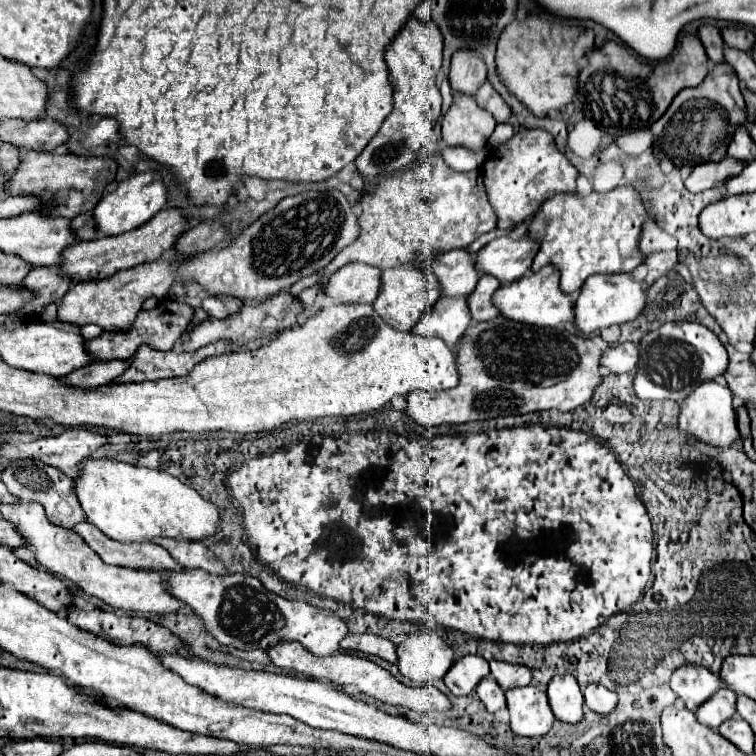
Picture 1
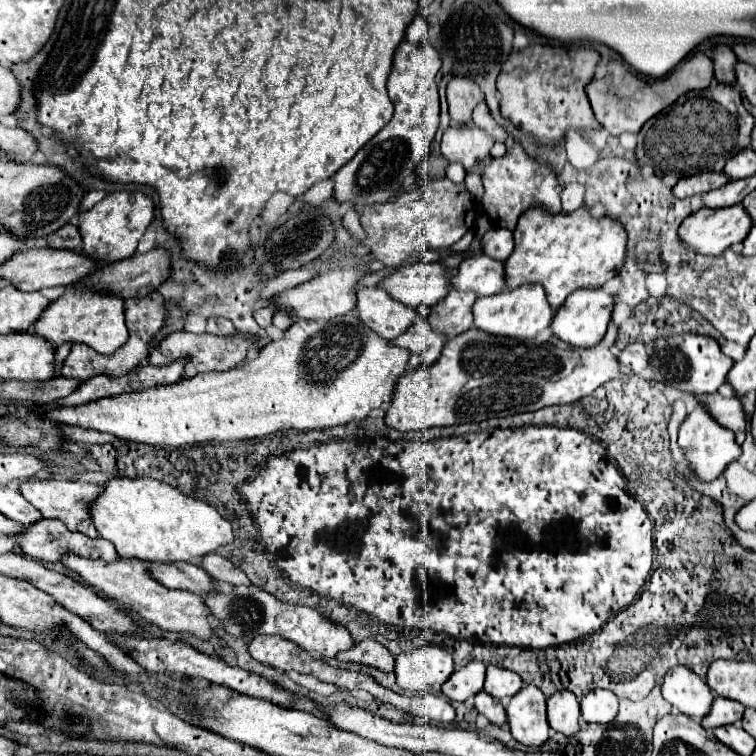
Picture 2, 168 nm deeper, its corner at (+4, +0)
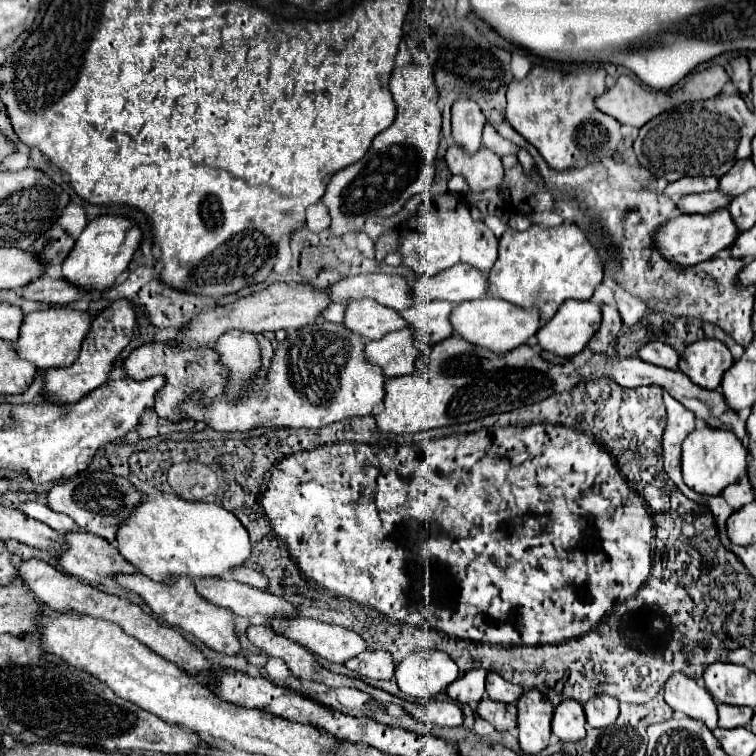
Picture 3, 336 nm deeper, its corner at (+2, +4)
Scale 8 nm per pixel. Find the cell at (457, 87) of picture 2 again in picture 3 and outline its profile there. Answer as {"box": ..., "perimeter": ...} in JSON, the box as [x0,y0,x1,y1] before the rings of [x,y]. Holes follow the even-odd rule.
{"box":[451,98,485,152],"perimeter":[[[459,98],[451,106],[451,124],[453,124],[453,140],[463,146],[467,152],[475,152],[481,146],[481,130],[485,124],[485,116],[477,102],[469,98]]]}

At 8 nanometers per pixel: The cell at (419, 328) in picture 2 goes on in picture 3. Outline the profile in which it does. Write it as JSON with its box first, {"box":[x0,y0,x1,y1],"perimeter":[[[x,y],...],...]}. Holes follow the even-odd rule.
{"box":[365,328,419,376],"perimeter":[[[403,328],[383,336],[381,340],[367,342],[365,356],[369,362],[383,368],[385,376],[403,376],[415,372],[415,360],[419,356],[417,342],[411,328]]]}

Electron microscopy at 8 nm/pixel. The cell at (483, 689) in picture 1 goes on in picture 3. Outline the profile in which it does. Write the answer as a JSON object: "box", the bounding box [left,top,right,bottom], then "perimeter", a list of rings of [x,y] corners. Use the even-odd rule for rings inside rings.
{"box":[477,698,517,730],"perimeter":[[[483,698],[477,706],[477,714],[495,726],[495,730],[513,730],[517,726],[517,708],[515,704],[493,702],[491,698]]]}

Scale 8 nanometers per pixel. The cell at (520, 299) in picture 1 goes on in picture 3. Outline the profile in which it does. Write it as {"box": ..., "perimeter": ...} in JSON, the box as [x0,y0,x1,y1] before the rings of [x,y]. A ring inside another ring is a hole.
{"box":[451,296,541,354],"perimeter":[[[487,296],[481,300],[469,300],[459,304],[451,314],[451,322],[455,326],[455,336],[463,336],[463,340],[475,346],[483,346],[503,354],[525,344],[541,328],[541,312],[535,310],[535,306],[521,308],[507,300]]]}

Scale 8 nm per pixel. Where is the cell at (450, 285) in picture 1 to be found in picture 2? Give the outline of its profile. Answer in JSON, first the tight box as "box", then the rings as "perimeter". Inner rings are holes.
{"box":[377,262,451,308],"perimeter":[[[415,262],[385,276],[377,286],[389,292],[391,298],[397,298],[397,302],[417,308],[433,306],[443,300],[451,290],[451,280],[445,266]]]}

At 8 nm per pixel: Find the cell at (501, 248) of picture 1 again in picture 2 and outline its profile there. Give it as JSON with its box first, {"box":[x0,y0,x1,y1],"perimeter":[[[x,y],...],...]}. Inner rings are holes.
{"box":[453,252,505,296],"perimeter":[[[479,252],[459,264],[453,274],[453,288],[477,296],[493,296],[505,288],[505,266]]]}

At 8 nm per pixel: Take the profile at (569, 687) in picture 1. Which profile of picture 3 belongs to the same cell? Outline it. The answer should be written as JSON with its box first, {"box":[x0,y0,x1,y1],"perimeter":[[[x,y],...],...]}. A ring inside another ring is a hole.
{"box":[551,698,585,742],"perimeter":[[[573,698],[563,700],[553,712],[551,728],[553,728],[553,734],[563,742],[583,740],[585,738],[585,712],[583,712],[583,706]]]}

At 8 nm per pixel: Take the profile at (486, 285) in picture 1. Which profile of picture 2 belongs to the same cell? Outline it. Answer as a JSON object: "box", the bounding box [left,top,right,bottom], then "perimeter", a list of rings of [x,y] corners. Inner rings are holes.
{"box":[427,290,477,338],"perimeter":[[[449,290],[449,294],[437,302],[437,306],[429,306],[427,322],[433,326],[433,330],[445,334],[447,338],[459,336],[473,326],[471,306],[475,298],[477,296],[473,292]]]}

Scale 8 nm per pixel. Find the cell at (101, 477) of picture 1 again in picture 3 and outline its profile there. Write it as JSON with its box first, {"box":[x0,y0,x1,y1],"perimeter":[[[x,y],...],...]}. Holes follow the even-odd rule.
{"box":[117,490,251,582],"perimeter":[[[163,490],[145,494],[125,522],[119,524],[117,548],[141,574],[157,582],[181,574],[189,578],[227,576],[251,552],[247,530],[229,510],[213,502],[189,502]]]}

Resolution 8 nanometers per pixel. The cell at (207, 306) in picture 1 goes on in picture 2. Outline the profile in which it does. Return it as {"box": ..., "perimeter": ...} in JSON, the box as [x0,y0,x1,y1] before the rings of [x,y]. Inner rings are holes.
{"box":[207,318,237,336],"perimeter":[[[209,318],[207,322],[207,332],[217,334],[217,336],[233,336],[237,330],[233,326],[233,322],[225,320],[225,318]]]}

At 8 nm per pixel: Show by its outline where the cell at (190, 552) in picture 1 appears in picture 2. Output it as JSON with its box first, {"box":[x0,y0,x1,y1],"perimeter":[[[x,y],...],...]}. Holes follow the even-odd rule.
{"box":[201,554,251,586],"perimeter":[[[209,554],[207,558],[201,560],[201,566],[205,568],[207,574],[211,574],[219,582],[227,582],[227,584],[235,584],[235,586],[251,584],[249,578],[231,560],[227,560],[219,554]]]}

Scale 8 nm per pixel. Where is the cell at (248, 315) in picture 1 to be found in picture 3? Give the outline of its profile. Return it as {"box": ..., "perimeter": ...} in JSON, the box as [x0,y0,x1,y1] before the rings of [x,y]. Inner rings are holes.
{"box":[125,342,227,422],"perimeter":[[[147,342],[131,352],[131,356],[125,360],[125,370],[127,370],[127,376],[135,380],[151,378],[157,374],[167,376],[165,386],[155,396],[155,410],[161,418],[167,418],[171,422],[181,420],[181,414],[177,412],[177,402],[181,402],[193,390],[201,388],[205,392],[205,398],[213,400],[215,396],[225,392],[223,388],[227,384],[227,366],[219,360],[215,346],[183,348],[177,342]]]}

